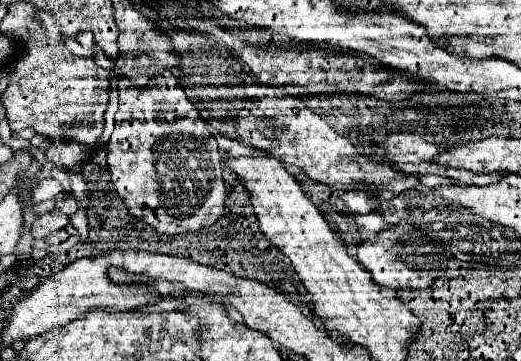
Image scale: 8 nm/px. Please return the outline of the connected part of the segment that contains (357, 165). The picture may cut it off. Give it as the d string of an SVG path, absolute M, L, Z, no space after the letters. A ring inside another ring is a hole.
M294 96L250 100L258 101L261 107L242 111L252 114L252 116L258 116L264 126L260 126L262 132L258 132L258 138L246 138L246 140L240 140L240 142L247 146L262 148L268 154L272 154L274 158L282 160L284 164L304 170L312 180L330 184L338 190L344 190L352 182L378 184L382 188L380 198L384 198L384 200L398 196L400 190L416 186L414 176L400 174L400 172L392 170L390 166L382 166L382 164L374 162L372 158L362 156L356 150L354 144L350 144L342 134L338 134L334 128L330 128L328 122L320 114L316 114L316 112L307 108L302 100Z

